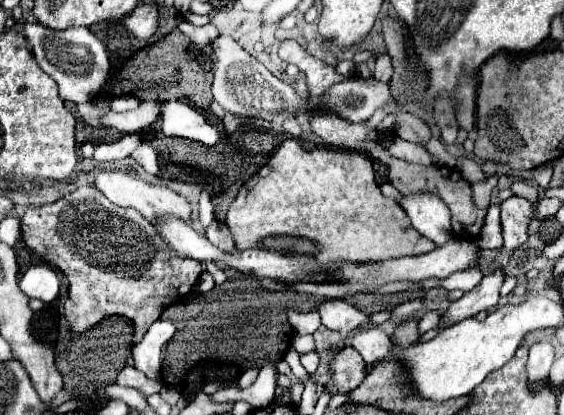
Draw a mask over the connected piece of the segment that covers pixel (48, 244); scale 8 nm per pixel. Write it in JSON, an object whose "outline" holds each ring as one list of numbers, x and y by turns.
{"outline":[[95,186,77,188,75,192,47,206,27,208,25,214,21,216,21,238,33,256,43,258,47,264,59,268,65,274,69,282,65,316,73,332,87,330,107,316,121,314,133,322,135,326,133,338,135,342,141,342,147,328,161,316,161,312,169,304,185,296,197,282,199,274,203,272,201,262,179,256,161,238,155,226,145,222,145,218,137,214,137,210,113,206]]}

